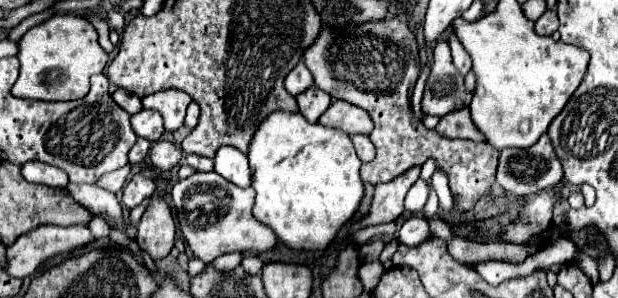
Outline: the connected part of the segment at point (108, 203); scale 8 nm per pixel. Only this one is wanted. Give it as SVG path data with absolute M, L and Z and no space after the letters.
M68 184L66 190L74 200L78 200L82 206L86 206L92 214L106 214L108 218L114 220L120 232L126 232L126 224L122 220L122 208L114 192L108 192L100 186L90 186L90 184Z

